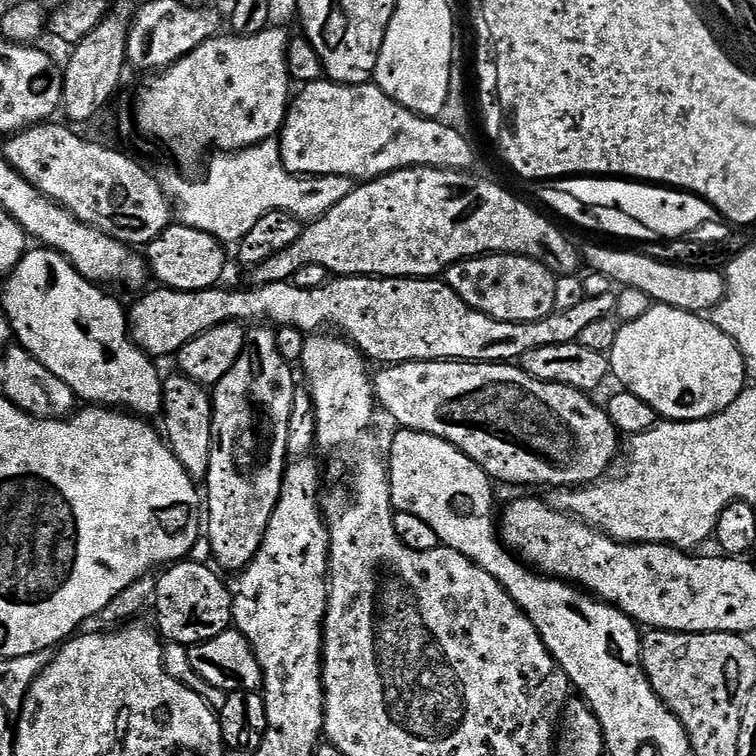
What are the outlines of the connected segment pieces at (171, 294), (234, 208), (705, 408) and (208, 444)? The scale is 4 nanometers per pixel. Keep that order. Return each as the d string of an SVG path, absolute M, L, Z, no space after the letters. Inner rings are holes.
M337 276L329 279L328 283L318 286L314 290L302 290L298 286L294 286L291 282L282 284L257 284L255 286L247 286L248 288L232 288L227 292L224 286L215 288L207 288L206 290L198 290L197 292L179 292L173 288L163 286L153 287L153 292L145 291L140 301L128 312L128 326L132 334L134 343L143 350L147 356L153 358L161 358L160 356L175 357L182 350L182 346L186 346L186 342L190 342L194 338L198 338L202 334L206 334L206 330L210 330L219 324L230 324L233 322L245 322L244 320L252 320L248 322L267 322L272 326L283 326L289 324L298 330L302 330L305 334L316 334L329 324L329 329L335 330L337 333L343 334L347 339L351 340L369 361L381 360L381 365L387 366L390 364L405 364L406 362L414 362L415 360L467 360L469 362L516 362L520 357L525 356L530 350L538 350L538 346L566 346L567 344L577 343L585 326L591 326L594 322L598 322L598 318L606 318L613 315L616 311L616 292L610 294L601 294L599 298L585 298L578 306L573 306L570 310L562 310L561 312L551 312L546 318L542 318L538 322L502 322L490 318L486 314L482 314L478 310L474 310L470 306L466 306L466 302L462 302L462 298L458 298L458 294L454 294L454 290L440 278L385 278L382 276Z
M273 138L263 140L261 144L255 144L239 152L226 152L216 154L212 161L209 159L208 177L205 180L183 180L176 176L170 184L170 196L174 201L175 211L178 213L179 223L190 226L194 230L206 230L214 238L218 238L225 245L235 245L250 229L254 222L271 212L288 212L296 216L302 222L311 222L324 216L342 198L352 193L354 181L350 176L296 176L286 166L280 153L280 141Z
M653 303L650 310L646 310L646 314L642 314L642 318L638 318L629 324L621 324L618 330L618 338L614 342L610 353L610 372L621 389L630 394L638 394L638 398L642 398L642 402L646 402L650 406L654 406L657 417L663 418L665 421L673 420L705 420L714 414L718 414L722 410L726 410L726 406L730 406L730 402L734 402L734 398L738 398L738 394L746 387L746 373L744 370L744 359L738 350L738 346L734 346L732 339L726 334L722 334L722 330L718 330L718 326L712 324L711 319L705 318L703 315L695 312L687 312L686 310L678 310L669 304Z
M175 374L165 375L164 406L162 421L164 420L163 435L166 437L168 447L172 449L174 458L182 462L186 474L197 482L208 479L210 466L210 450L212 449L212 398L209 389L203 384L195 384L189 376Z

